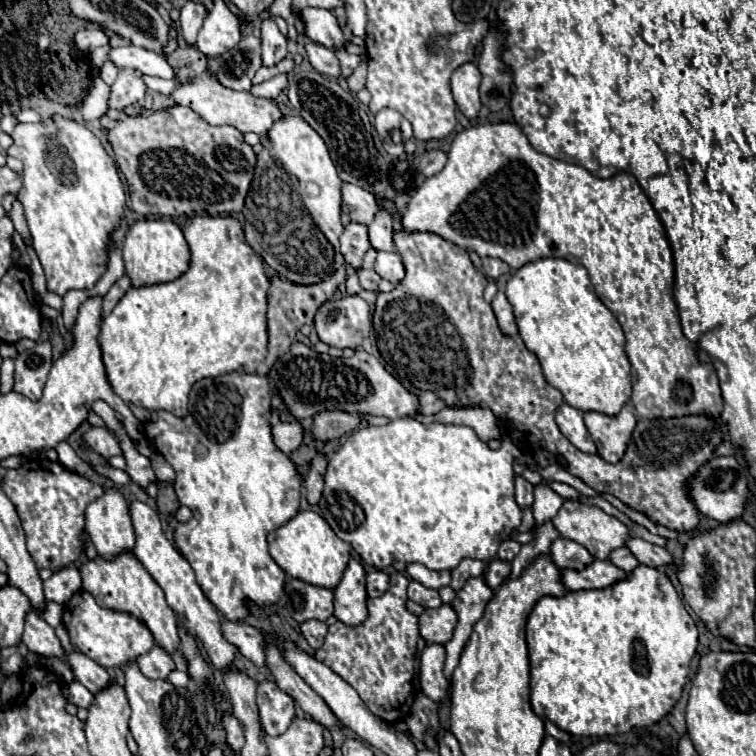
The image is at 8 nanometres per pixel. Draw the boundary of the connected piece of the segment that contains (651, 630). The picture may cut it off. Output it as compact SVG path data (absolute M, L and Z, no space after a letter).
M639 565L625 581L619 581L611 585L609 589L591 589L591 591L569 591L563 597L543 597L537 601L533 611L527 619L527 647L529 647L530 662L530 701L533 711L551 723L555 723L559 729L571 733L571 735L585 735L585 737L603 737L603 735L619 735L627 733L633 727L647 727L657 723L661 717L665 717L671 707L681 697L683 685L689 675L691 659L697 649L697 625L691 619L691 615L685 611L681 597L677 595L673 583L669 577L657 569L649 569L645 565Z

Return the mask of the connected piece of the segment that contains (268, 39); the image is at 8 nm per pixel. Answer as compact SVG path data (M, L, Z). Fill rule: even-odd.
M265 19L261 23L261 41L265 67L275 67L281 59L287 57L287 37L281 35L273 19Z

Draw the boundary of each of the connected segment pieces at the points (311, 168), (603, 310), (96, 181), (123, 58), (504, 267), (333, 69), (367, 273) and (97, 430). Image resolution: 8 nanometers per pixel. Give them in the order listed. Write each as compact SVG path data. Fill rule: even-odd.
M283 115L281 121L277 121L277 125L273 125L273 129L269 131L269 139L263 143L263 151L259 153L257 157L257 169L255 169L255 177L253 177L253 183L251 183L251 189L247 193L247 199L245 199L245 207L243 207L243 215L245 215L245 237L247 237L247 243L263 257L263 261L277 271L279 277L295 283L295 285L317 285L321 281L327 281L339 263L343 263L343 255L339 251L339 235L343 231L343 223L341 223L341 179L337 175L337 169L329 157L329 151L327 151L327 145L325 141L317 135L315 129L311 129L309 123L305 123L305 119L301 117L295 117L295 115Z
M553 257L533 261L529 265L523 265L511 277L505 295L513 305L521 339L525 341L527 349L531 349L539 357L545 379L549 381L549 385L557 387L563 393L565 403L573 405L579 411L597 411L615 417L631 399L631 363L625 355L623 329L613 313L595 295L585 267L571 265L565 259Z
M51 115L33 125L17 125L11 137L13 145L7 155L23 163L23 187L17 201L23 205L33 247L47 277L47 289L57 295L65 295L69 289L91 289L105 273L109 235L121 221L125 207L125 191L113 159L91 129L63 115Z
M115 47L109 53L109 59L113 63L117 63L119 67L133 67L139 69L145 75L153 75L153 77L161 77L161 79L175 79L177 71L175 67L159 53L149 51L145 47Z
M483 259L483 273L489 277L489 279L497 279L501 277L503 273L509 271L509 265L503 263L501 259Z
M307 43L305 45L307 49L307 57L311 61L311 65L327 75L327 77L335 77L335 79L341 79L341 67L339 67L339 59L335 55L333 49L327 49L323 45L317 45L317 43Z
M359 269L359 271L357 271L357 275L359 275L359 281L361 281L363 289L377 291L377 285L379 285L381 277L375 273L375 269Z
M91 427L85 435L83 441L89 449L93 449L95 453L99 453L101 457L113 457L113 455L121 455L122 451L115 435L111 435L107 429L103 427Z

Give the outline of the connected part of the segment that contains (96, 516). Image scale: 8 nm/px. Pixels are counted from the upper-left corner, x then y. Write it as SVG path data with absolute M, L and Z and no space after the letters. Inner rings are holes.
M115 487L105 489L101 497L87 505L85 531L101 557L109 559L121 551L133 549L135 531L131 525L129 503Z

